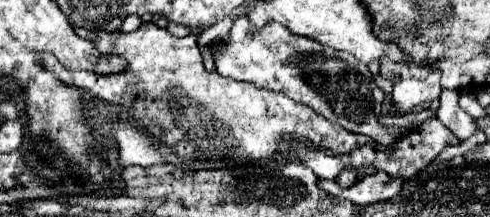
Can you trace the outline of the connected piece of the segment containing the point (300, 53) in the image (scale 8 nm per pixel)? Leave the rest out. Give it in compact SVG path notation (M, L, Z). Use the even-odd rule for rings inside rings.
M240 17L232 25L228 41L214 47L216 71L220 75L252 83L258 89L280 91L292 101L314 109L318 115L326 117L332 123L338 123L352 133L374 137L374 141L378 141L380 145L394 145L406 133L420 127L420 123L414 123L408 129L384 127L380 123L378 117L382 111L384 93L376 87L368 67L362 65L362 61L358 61L356 57L350 57L350 53L340 53L316 43L314 39L292 35L286 27L272 21L254 35L250 35L248 31L248 17Z

